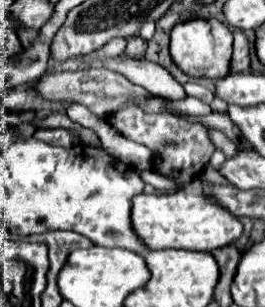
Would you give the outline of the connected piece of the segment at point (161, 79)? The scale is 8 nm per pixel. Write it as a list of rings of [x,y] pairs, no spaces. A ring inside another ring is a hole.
[[[114,57],[114,59],[106,59],[104,67],[122,73],[132,83],[142,85],[148,93],[154,93],[166,99],[182,99],[186,95],[182,85],[164,67],[150,63],[146,59],[132,61],[132,59]]]

